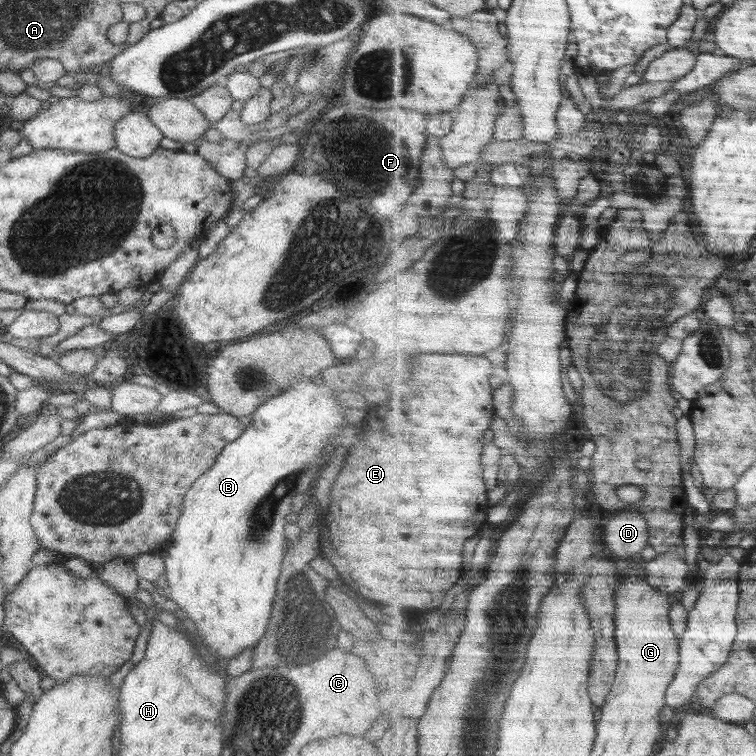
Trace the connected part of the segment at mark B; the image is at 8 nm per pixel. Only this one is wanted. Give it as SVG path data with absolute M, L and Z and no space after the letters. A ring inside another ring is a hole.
M319 378L300 380L282 394L258 405L244 433L228 444L216 463L185 494L182 513L166 546L165 566L168 597L198 630L200 642L224 660L232 660L244 648L254 648L267 630L272 602L277 595L280 563L284 559L286 515L290 514L295 494L304 493L326 467L334 436L345 426L348 407L340 404L330 386Z

